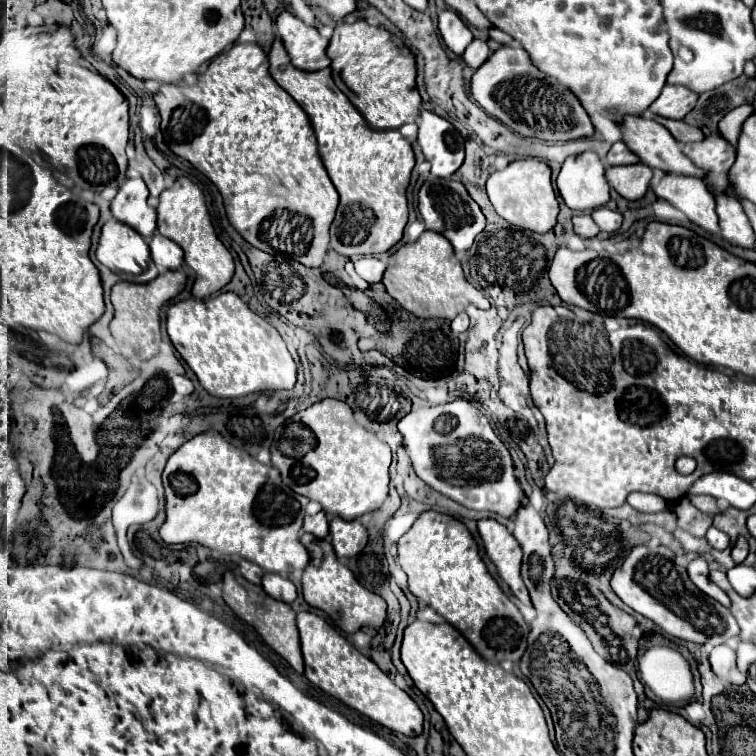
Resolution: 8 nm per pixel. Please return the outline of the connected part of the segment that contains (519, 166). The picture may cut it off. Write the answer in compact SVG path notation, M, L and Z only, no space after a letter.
M533 157L513 161L505 169L495 171L487 179L487 195L495 211L505 221L535 233L545 233L553 229L559 215L559 203L551 185L551 167L545 161L539 161Z

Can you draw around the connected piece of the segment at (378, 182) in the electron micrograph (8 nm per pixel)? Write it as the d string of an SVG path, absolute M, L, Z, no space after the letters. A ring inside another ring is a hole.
M279 37L269 51L269 63L271 77L309 115L311 127L317 135L319 155L339 193L339 209L331 225L331 247L345 257L389 251L401 239L409 215L405 189L415 167L411 143L397 129L373 131L335 85L331 69L309 73L293 67Z

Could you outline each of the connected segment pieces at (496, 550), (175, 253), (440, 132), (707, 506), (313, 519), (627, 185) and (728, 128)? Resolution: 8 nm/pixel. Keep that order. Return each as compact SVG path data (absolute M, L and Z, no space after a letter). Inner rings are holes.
M479 519L477 527L479 527L479 535L483 539L483 545L485 545L485 553L497 567L499 577L511 587L513 595L519 601L523 601L525 605L531 605L529 591L519 573L521 547L519 547L517 539L513 537L513 533L509 533L509 529L505 525L497 523L495 519Z
M155 233L149 241L149 249L151 249L151 259L157 265L159 271L169 271L169 269L181 269L183 265L183 249L169 241L167 237Z
M433 111L419 115L419 145L425 159L431 163L435 177L451 177L463 163L465 149L461 133Z
M697 495L697 497L687 497L689 503L693 503L699 511L705 511L709 515L713 515L713 497L707 495Z
M319 511L317 515L307 515L305 517L305 523L303 523L303 531L307 533L313 533L315 537L323 539L329 535L329 521L325 517L323 511Z
M635 163L635 165L607 167L605 177L621 197L625 197L627 201L637 201L647 193L653 171L645 163Z
M745 103L743 107L735 107L735 111L729 111L721 121L719 121L719 133L723 135L723 139L727 139L727 143L731 143L733 147L737 147L737 139L739 139L739 131L741 125L745 123L745 119L753 113L753 105Z

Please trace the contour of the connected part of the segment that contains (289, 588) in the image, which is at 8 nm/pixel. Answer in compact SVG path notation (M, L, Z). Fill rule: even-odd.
M265 573L261 579L261 587L265 589L265 593L269 597L283 601L283 603L293 603L297 599L295 585L277 573Z

